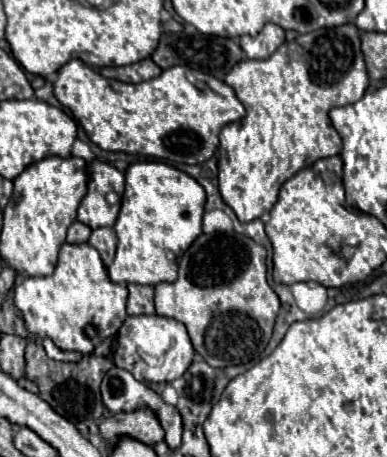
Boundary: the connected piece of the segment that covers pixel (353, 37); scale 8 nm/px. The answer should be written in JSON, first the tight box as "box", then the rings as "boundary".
{"box":[218,24,370,222],"boundary":[[[342,24],[342,26],[336,26],[336,28],[320,28],[320,30],[314,30],[314,32],[308,32],[308,34],[300,34],[296,36],[292,42],[284,42],[270,58],[266,60],[242,60],[238,62],[228,74],[226,74],[226,84],[234,88],[238,100],[242,102],[242,106],[246,108],[246,118],[238,120],[238,122],[232,122],[228,126],[222,128],[220,132],[220,148],[218,148],[218,182],[220,182],[220,194],[224,198],[224,202],[236,212],[238,220],[240,222],[252,222],[254,218],[260,218],[262,214],[270,212],[272,206],[276,204],[278,200],[278,190],[280,186],[290,178],[294,176],[298,170],[314,164],[316,160],[320,158],[328,158],[328,156],[336,156],[340,154],[342,150],[342,140],[338,136],[338,132],[334,130],[330,118],[328,118],[328,112],[336,106],[346,106],[346,104],[352,104],[352,102],[358,102],[364,94],[364,90],[368,88],[370,84],[370,78],[368,78],[368,72],[366,72],[366,64],[364,64],[364,54],[362,54],[362,48],[360,48],[360,30],[356,28],[356,24]]]}

